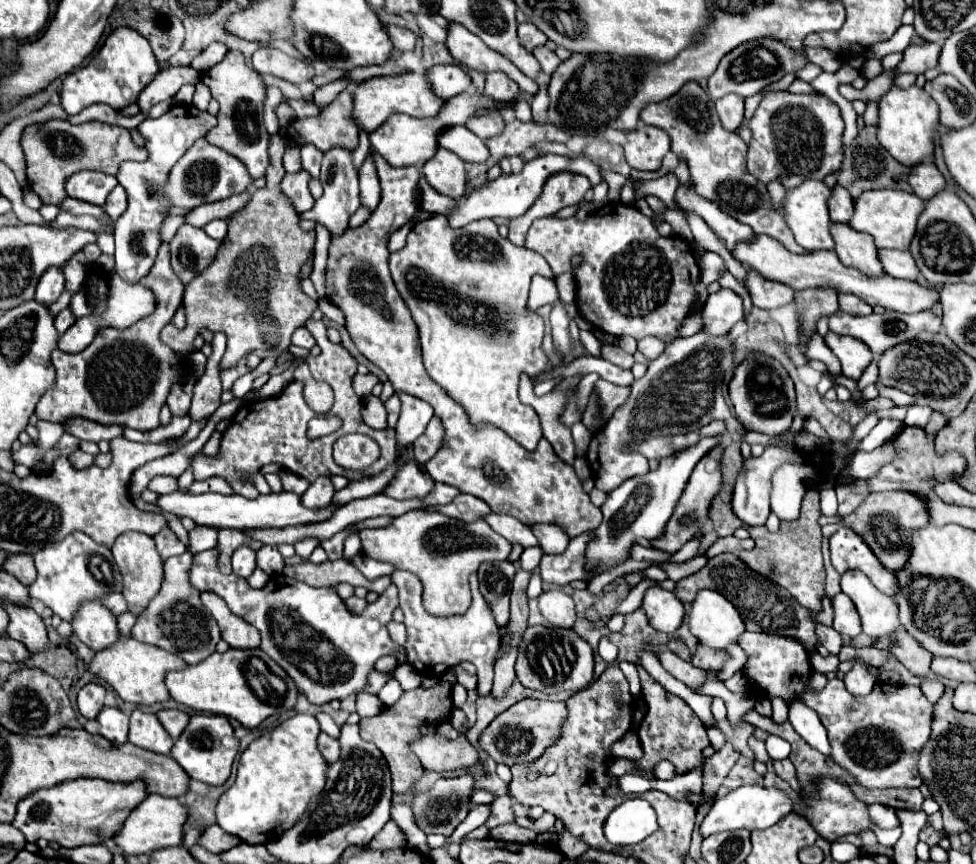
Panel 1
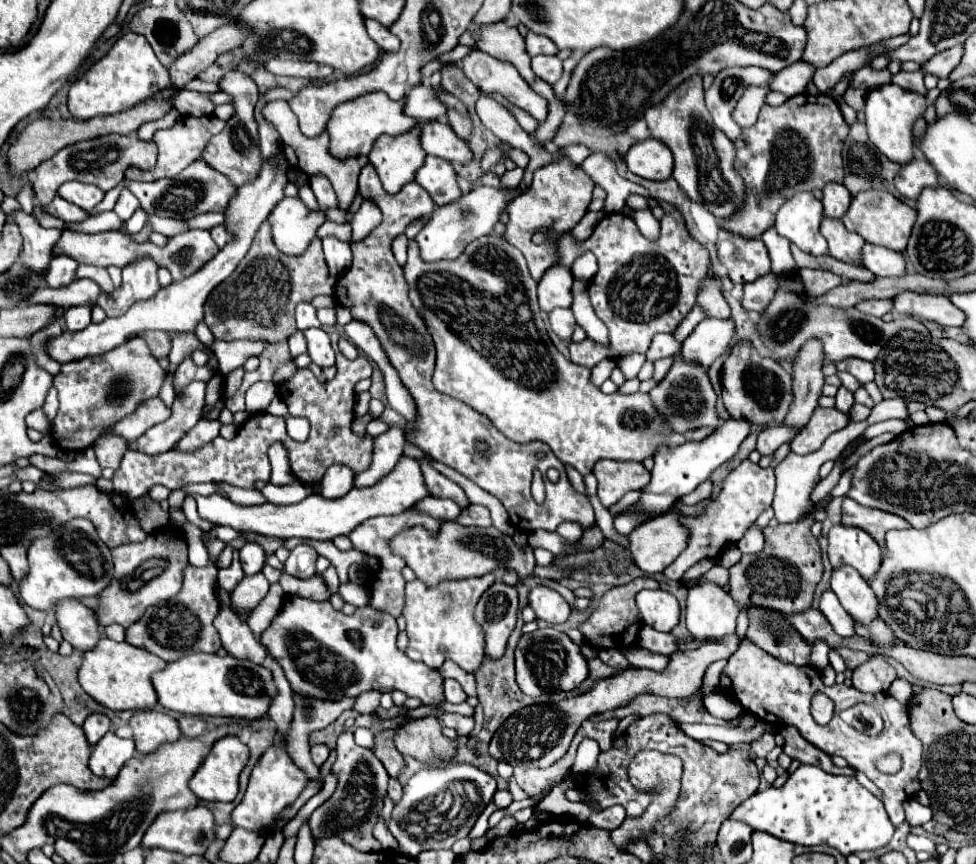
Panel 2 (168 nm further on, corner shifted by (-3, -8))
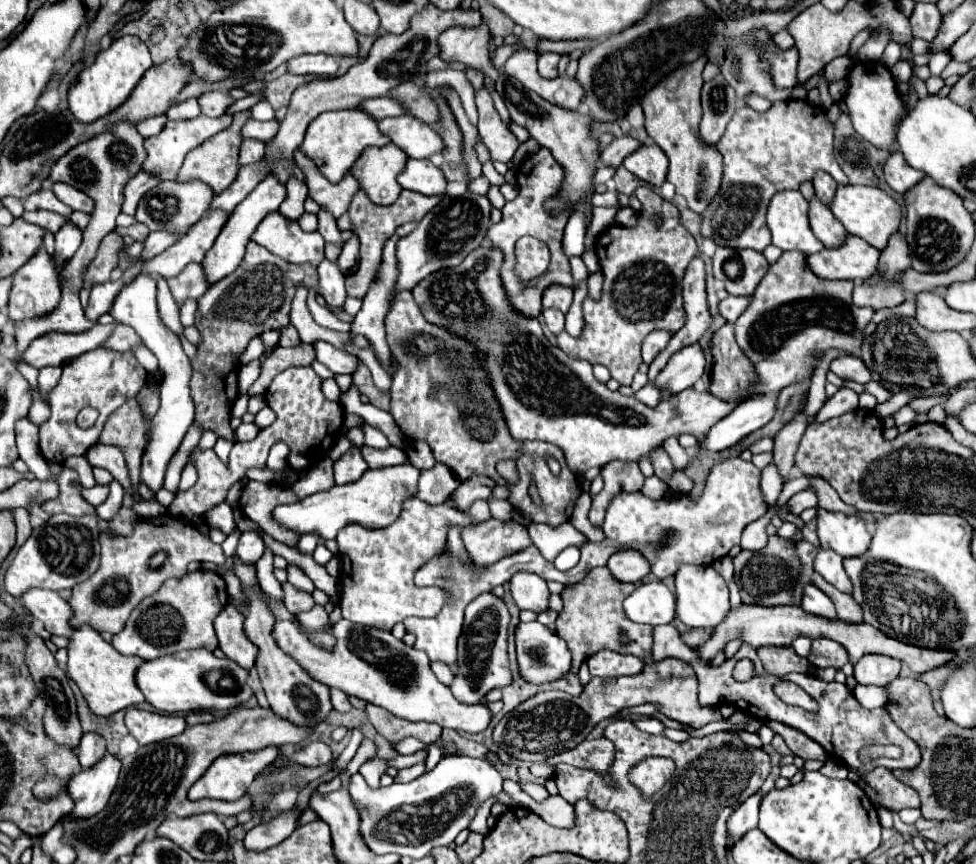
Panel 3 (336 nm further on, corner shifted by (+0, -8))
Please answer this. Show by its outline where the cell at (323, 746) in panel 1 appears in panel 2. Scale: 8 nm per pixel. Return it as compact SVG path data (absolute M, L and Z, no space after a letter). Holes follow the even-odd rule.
M322 743L312 745L312 761L314 761L318 767L328 759L328 753L330 753L330 749L328 749L326 745L322 745Z

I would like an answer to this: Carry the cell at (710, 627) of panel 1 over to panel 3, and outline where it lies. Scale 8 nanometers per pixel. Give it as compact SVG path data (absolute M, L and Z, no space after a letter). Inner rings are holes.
M681 565L681 569L675 573L675 593L677 617L689 627L715 627L731 609L727 583L711 565Z

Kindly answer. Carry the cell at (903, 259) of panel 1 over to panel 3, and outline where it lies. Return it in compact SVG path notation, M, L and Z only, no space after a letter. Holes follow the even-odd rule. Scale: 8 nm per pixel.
M847 235L845 243L839 245L837 249L823 249L821 253L813 253L807 257L807 263L811 271L821 277L821 279L867 279L877 271L877 261L879 261L881 251L871 247L867 241L863 241L857 235Z

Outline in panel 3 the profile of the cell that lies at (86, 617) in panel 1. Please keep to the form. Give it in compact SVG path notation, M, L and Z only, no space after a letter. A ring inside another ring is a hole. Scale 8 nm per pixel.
M29 589L29 593L23 593L21 599L23 599L23 607L35 619L39 619L51 635L69 637L73 633L73 629L69 627L69 619L73 611L67 605L67 601L59 597L57 591Z

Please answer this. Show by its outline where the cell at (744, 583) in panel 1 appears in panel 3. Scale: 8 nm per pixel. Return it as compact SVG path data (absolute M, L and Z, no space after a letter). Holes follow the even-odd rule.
M759 647L759 659L765 673L773 677L785 677L787 673L809 673L809 661L799 657L791 647Z

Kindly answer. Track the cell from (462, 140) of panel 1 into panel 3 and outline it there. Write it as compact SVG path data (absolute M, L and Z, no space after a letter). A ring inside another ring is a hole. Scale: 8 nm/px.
M411 115L379 119L377 127L381 129L383 135L389 135L391 143L405 151L407 157L425 159L433 153L443 151L441 137L429 125L421 123Z

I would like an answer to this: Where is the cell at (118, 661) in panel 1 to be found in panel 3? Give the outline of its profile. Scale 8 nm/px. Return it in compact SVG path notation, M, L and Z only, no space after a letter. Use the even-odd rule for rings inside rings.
M81 625L79 629L75 629L75 633L69 639L67 651L69 651L67 675L77 683L89 709L97 717L109 717L121 709L145 701L143 693L135 685L135 671L143 663L143 659L121 655L111 643L103 641L103 637L89 625Z

